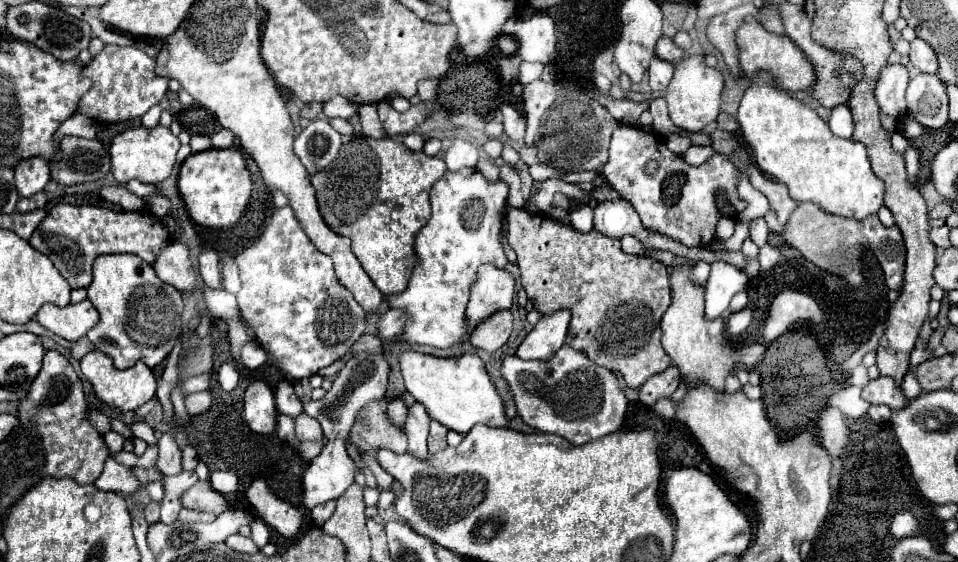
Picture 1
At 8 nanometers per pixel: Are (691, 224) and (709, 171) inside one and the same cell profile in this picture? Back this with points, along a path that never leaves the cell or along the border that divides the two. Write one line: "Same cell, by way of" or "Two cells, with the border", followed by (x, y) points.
Same cell, by way of (697, 200)

